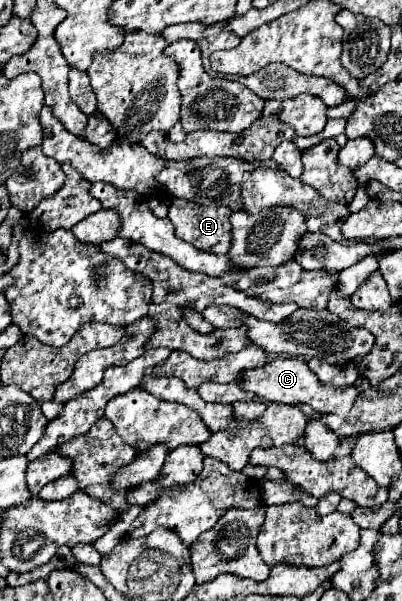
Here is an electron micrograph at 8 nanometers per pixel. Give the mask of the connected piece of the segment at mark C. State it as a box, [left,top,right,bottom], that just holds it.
[237,358,359,414]

